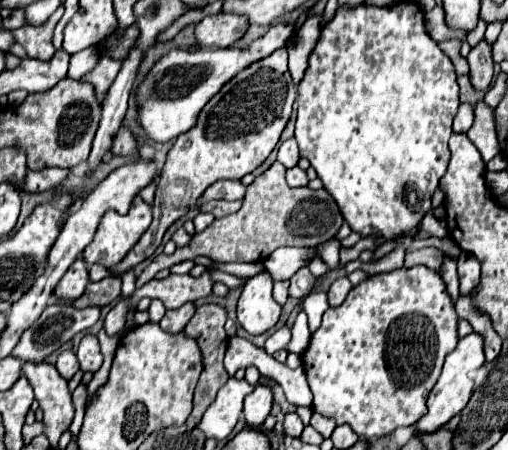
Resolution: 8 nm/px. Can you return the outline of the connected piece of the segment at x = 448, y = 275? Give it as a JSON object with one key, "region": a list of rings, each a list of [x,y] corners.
{"region":[[[444,259],[444,263],[442,263],[442,279],[444,279],[444,283],[446,283],[446,291],[450,291],[450,299],[454,299],[454,303],[456,303],[456,299],[458,299],[458,273],[456,273],[456,261],[452,261],[452,259]]]}

